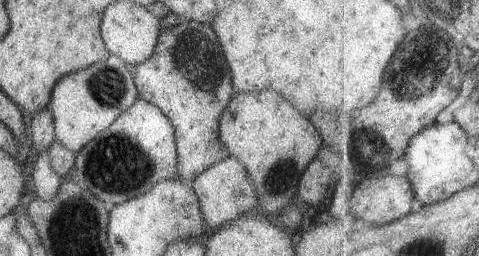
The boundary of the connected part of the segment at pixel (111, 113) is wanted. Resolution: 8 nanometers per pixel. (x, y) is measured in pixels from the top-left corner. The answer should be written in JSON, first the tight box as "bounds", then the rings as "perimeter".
{"bounds":[48,54,139,152],"perimeter":[[[111,54],[107,59],[87,66],[87,69],[68,73],[57,80],[48,103],[54,123],[53,140],[61,142],[72,152],[78,152],[139,97],[132,73],[125,64]]]}

